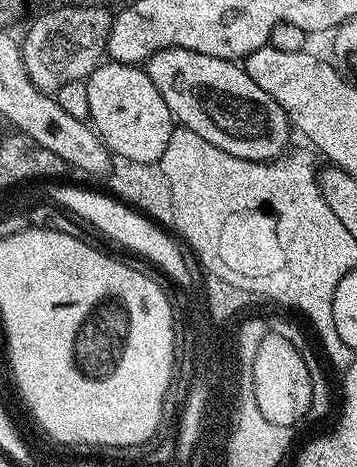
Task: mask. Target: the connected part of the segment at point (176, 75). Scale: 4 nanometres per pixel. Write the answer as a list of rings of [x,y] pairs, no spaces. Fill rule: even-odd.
[[[166,47],[150,56],[144,70],[175,120],[192,129],[192,133],[200,133],[204,141],[212,141],[216,149],[261,163],[287,154],[286,146],[292,136],[290,118],[248,77],[245,66],[183,47]]]

